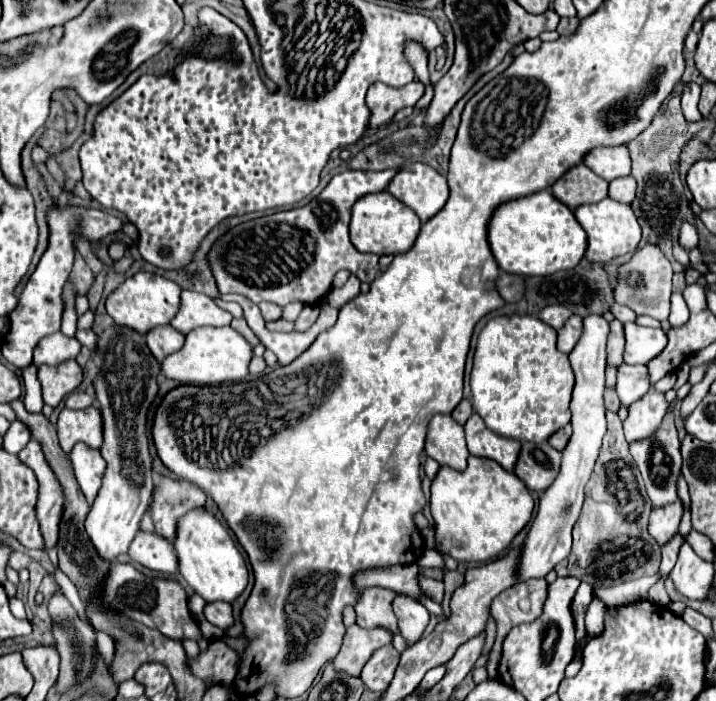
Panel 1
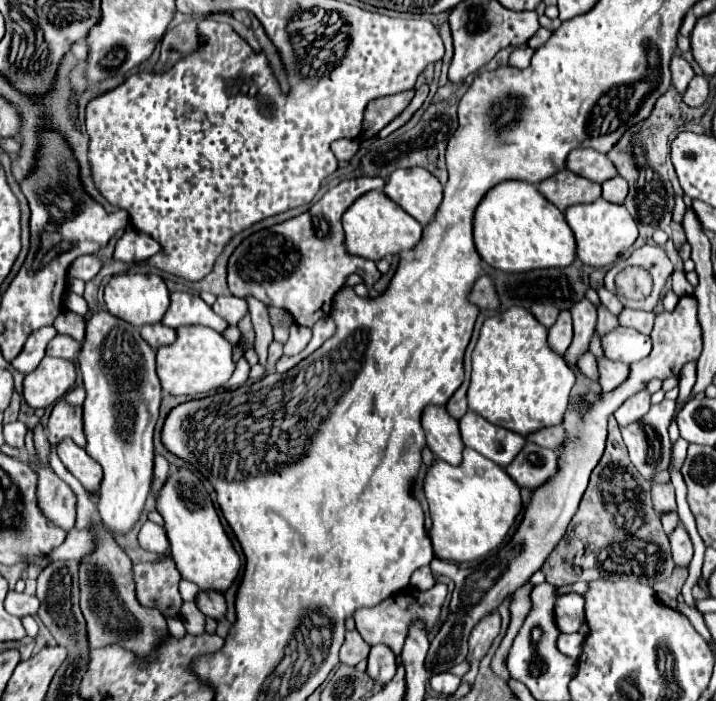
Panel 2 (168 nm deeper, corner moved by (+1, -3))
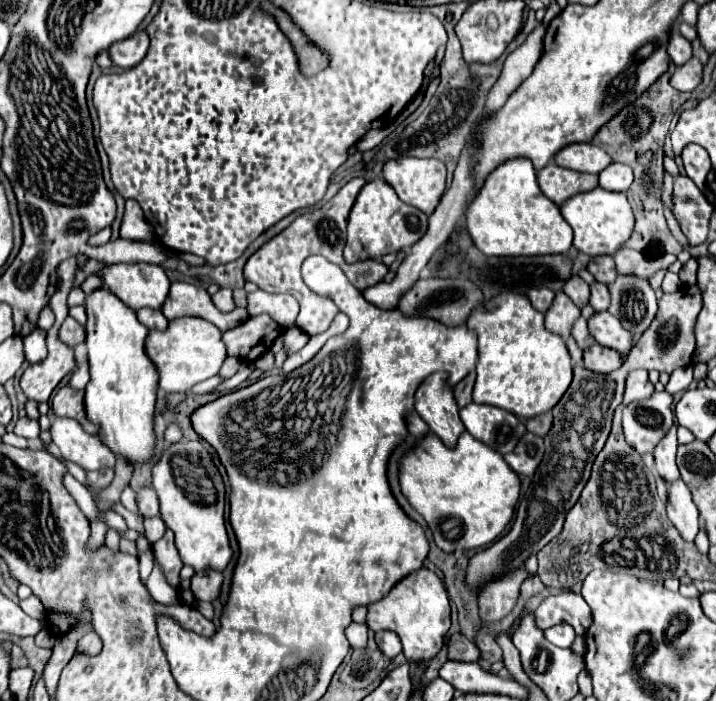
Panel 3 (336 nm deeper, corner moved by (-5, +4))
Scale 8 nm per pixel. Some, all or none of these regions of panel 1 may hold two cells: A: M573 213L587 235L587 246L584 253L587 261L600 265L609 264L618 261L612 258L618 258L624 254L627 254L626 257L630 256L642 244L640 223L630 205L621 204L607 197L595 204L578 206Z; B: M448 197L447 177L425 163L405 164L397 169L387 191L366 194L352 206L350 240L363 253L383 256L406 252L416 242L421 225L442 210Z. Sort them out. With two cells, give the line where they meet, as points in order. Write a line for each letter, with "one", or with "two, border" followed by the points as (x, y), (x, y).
A: one
B: two, border (386, 191), (408, 206), (422, 223)

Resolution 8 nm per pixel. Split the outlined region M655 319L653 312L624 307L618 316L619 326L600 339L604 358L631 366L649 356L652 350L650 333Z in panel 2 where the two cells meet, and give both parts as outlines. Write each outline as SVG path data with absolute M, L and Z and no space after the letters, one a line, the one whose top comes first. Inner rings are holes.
M624 307L622 313L618 316L619 326L629 327L650 335L656 314L641 310L641 308Z
M618 326L600 339L604 349L604 358L632 365L649 356L652 350L650 335L635 329Z

